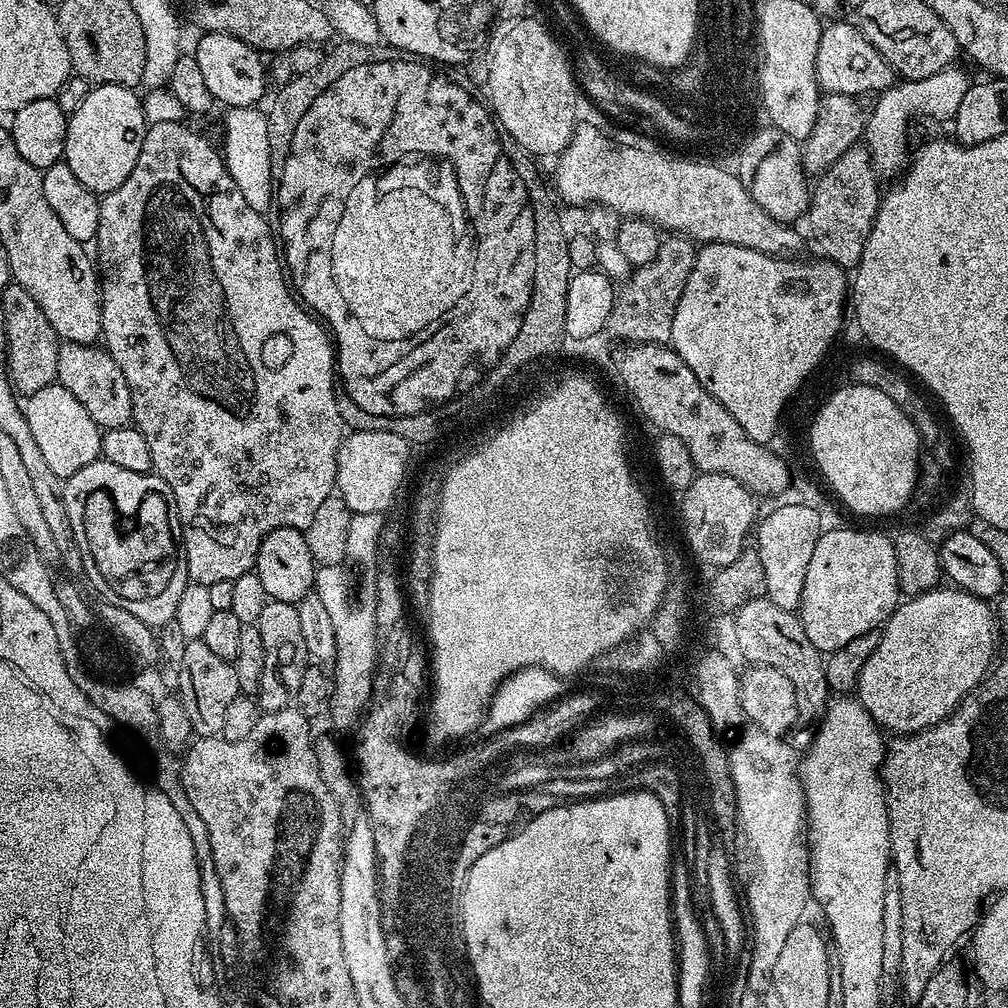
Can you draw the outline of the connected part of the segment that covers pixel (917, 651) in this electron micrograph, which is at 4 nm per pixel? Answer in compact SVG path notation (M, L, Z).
M937 586L931 588L928 592L917 592L897 604L896 611L882 625L878 650L874 650L874 654L870 654L870 658L866 658L866 666L862 666L863 676L858 678L854 689L855 695L862 701L866 711L876 719L881 729L887 729L888 731L889 728L890 731L896 732L892 734L920 732L923 728L929 728L939 724L941 720L945 720L970 692L975 692L984 683L990 669L993 667L994 661L997 659L998 645L1001 643L1002 637L998 631L998 621L993 605L989 601L977 596L971 596L968 592L963 592L961 588L955 586L944 587Z

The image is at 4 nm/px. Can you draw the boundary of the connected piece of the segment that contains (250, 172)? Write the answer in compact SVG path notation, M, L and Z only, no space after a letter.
M259 107L229 108L224 120L224 164L230 170L230 178L238 182L238 190L242 190L242 198L250 202L253 210L261 214L273 207L272 190L274 187L274 169L272 167L272 151L270 150L270 134L268 118Z

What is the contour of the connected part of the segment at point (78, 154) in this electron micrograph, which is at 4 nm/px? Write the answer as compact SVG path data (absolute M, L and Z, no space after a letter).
M98 84L90 94L86 94L86 102L78 106L78 110L70 113L66 130L66 146L63 163L74 170L74 175L86 190L103 198L107 192L118 190L126 178L130 178L130 170L134 170L134 162L138 162L138 154L142 150L142 138L148 133L149 121L144 120L144 104L140 101L136 88L127 88L117 84Z

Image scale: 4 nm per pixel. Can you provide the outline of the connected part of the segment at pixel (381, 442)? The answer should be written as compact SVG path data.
M349 431L345 435L336 459L338 470L335 491L338 496L340 492L349 513L387 513L404 480L404 471L408 468L408 450L409 442L394 433Z

